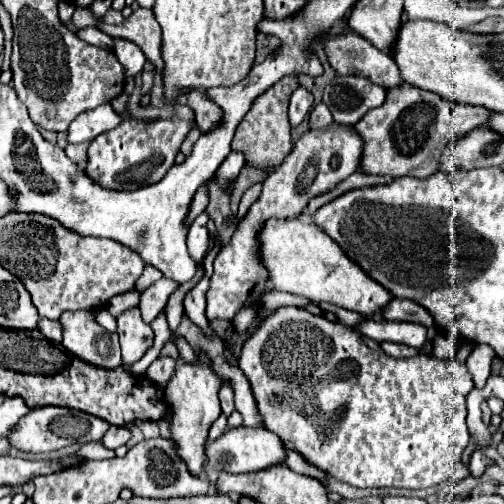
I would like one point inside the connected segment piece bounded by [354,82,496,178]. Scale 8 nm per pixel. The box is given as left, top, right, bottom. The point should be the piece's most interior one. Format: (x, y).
(406, 136)

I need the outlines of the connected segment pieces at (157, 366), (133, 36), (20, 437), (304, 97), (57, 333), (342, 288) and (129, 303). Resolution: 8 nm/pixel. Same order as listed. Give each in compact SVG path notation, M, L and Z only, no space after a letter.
M160 356L160 358L156 358L156 360L150 364L146 376L148 376L154 384L164 386L164 384L172 378L174 366L176 366L176 364L174 364L174 360L172 360L170 356Z
M138 8L120 25L108 25L100 22L96 26L110 36L126 38L140 46L146 60L154 64L156 72L164 72L164 62L160 60L160 26L156 24L154 12L150 8Z
M42 406L42 408L32 408L20 420L16 430L8 436L8 440L14 448L24 450L24 452L52 452L52 450L60 450L72 444L86 444L86 442L102 440L108 428L110 424L106 420L100 420L98 416L72 410L72 408L62 408L62 406Z
M297 88L293 92L293 100L289 101L288 118L292 127L298 126L303 120L304 116L313 108L314 97L312 93L304 88Z
M40 318L38 322L38 330L52 342L62 342L62 326L58 320L44 320Z
M270 218L258 232L260 262L268 272L274 290L302 296L310 302L328 302L364 316L376 314L386 306L392 294L376 284L358 264L354 264L340 246L330 240L316 224L304 224L300 218Z
M128 290L128 292L124 292L124 294L118 294L118 296L110 298L110 302L108 302L106 308L108 308L108 312L110 312L112 316L118 316L120 312L136 306L136 304L138 304L138 296L140 296L138 290Z

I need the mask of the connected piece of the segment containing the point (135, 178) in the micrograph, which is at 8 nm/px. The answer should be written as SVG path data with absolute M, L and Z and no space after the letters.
M178 106L178 112L180 114L176 120L132 120L130 112L124 110L120 114L122 122L116 128L102 132L90 142L88 166L84 170L86 176L98 182L102 188L112 190L136 190L160 182L174 164L180 144L188 134L190 120L194 120L194 114L188 106Z

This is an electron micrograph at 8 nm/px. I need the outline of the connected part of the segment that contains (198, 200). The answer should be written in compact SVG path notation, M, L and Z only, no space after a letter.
M202 184L202 186L198 188L198 192L196 192L192 204L190 204L186 224L190 226L190 224L196 220L196 216L200 216L200 214L206 210L206 206L208 206L208 184Z

